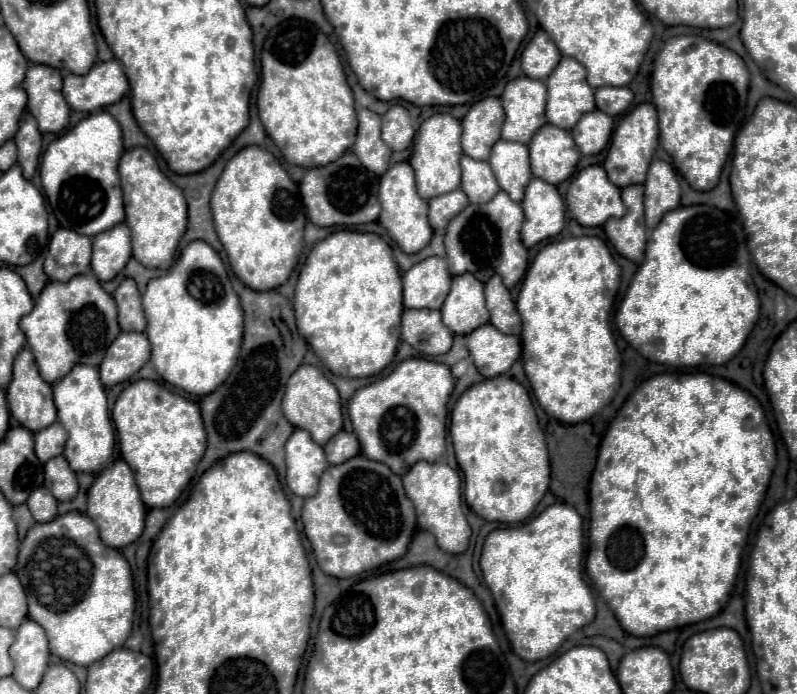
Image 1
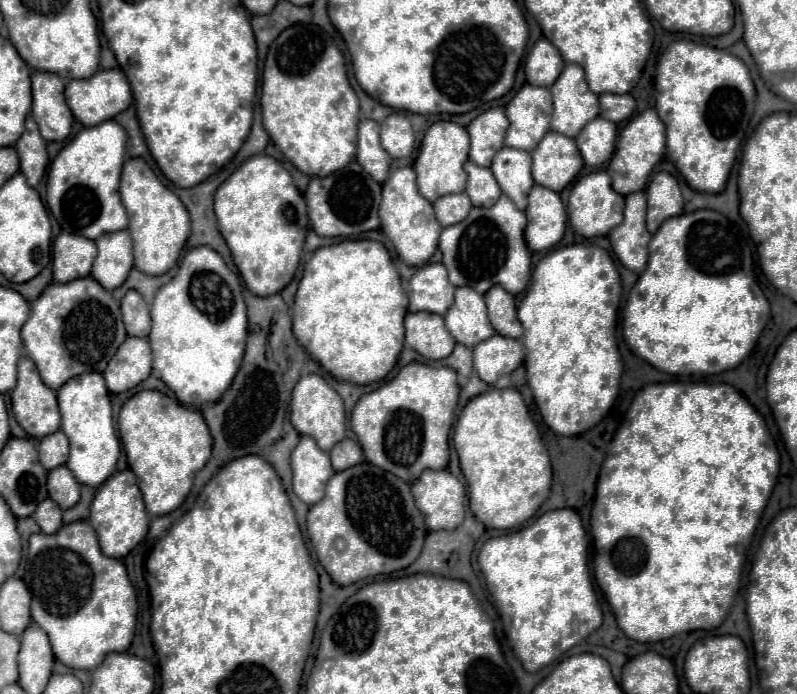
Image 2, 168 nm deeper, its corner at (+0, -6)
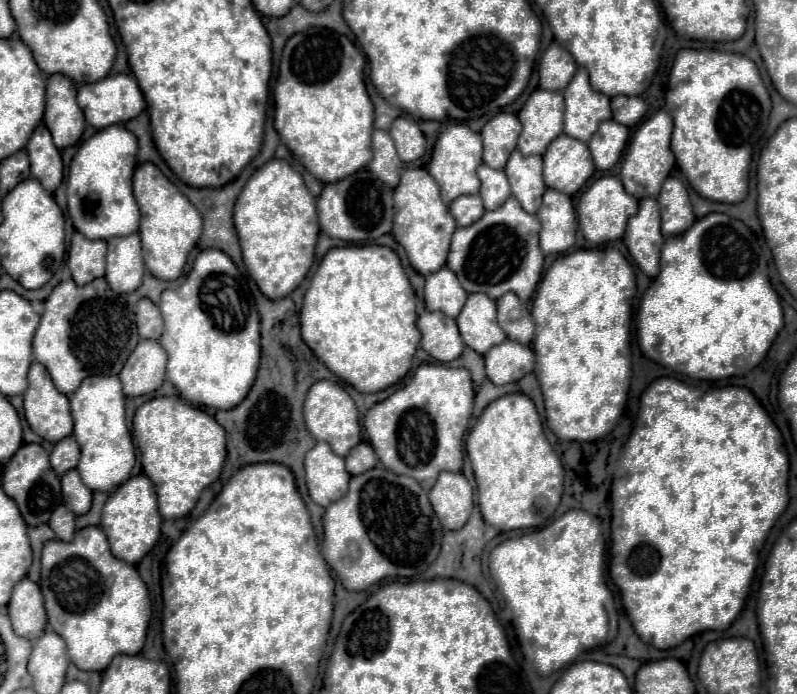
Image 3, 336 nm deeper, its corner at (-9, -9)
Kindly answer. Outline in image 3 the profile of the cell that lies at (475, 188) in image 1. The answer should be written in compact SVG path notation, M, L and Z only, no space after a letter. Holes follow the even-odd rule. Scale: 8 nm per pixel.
M479 165L477 175L481 179L481 184L479 181L479 190L481 185L479 195L485 203L485 209L491 211L491 209L501 207L501 203L505 203L505 199L511 195L505 171L497 171L497 169L491 169L487 165Z

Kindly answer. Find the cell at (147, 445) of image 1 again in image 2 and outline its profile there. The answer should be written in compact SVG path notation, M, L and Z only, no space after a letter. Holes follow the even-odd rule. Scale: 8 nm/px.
M140 390L122 404L118 432L128 466L138 478L148 514L162 516L176 510L188 496L196 472L208 462L212 452L212 436L202 414L184 408L162 392Z

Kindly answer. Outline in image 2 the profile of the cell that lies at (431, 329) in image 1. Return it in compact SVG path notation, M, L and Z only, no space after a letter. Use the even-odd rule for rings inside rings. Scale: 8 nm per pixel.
M416 312L406 314L404 318L406 328L406 346L416 350L428 360L442 360L452 354L456 340L444 326L444 318L430 312Z

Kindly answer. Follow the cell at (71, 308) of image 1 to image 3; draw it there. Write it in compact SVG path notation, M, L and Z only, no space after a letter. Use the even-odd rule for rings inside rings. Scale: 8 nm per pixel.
M67 279L59 283L51 295L45 299L45 311L41 315L41 323L35 331L33 339L33 357L43 363L61 393L73 393L85 377L93 375L117 375L125 365L125 359L131 355L133 347L137 347L139 335L135 327L135 313L125 305L123 297L113 293L105 279L95 279L83 287Z

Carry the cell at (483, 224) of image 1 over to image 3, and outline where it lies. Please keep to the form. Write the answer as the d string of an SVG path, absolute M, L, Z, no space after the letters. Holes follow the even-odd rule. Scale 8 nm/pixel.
M509 197L497 211L487 211L477 223L455 231L447 267L457 275L465 291L479 291L491 299L513 291L521 301L531 299L543 273L543 251L539 247L541 223L535 215L521 213L521 209L517 199Z

